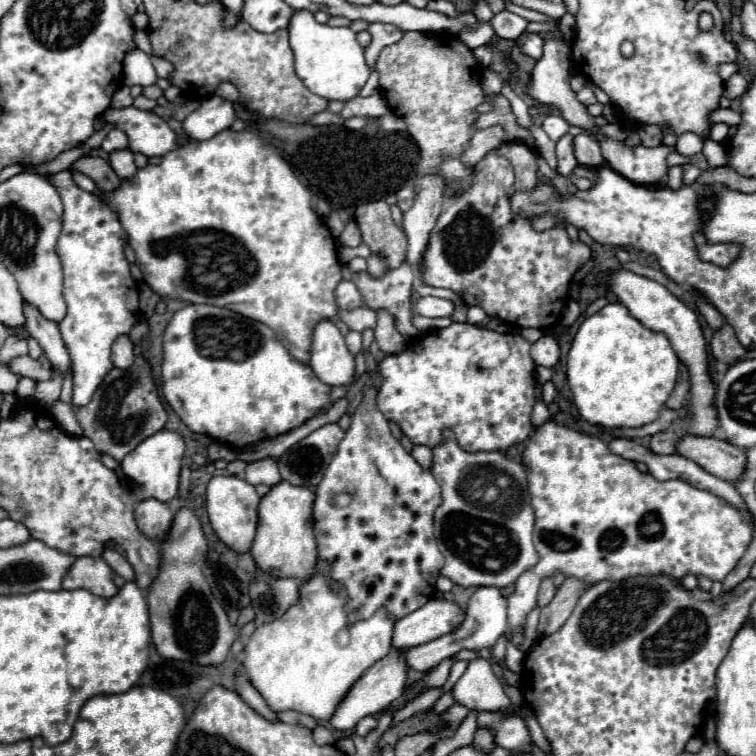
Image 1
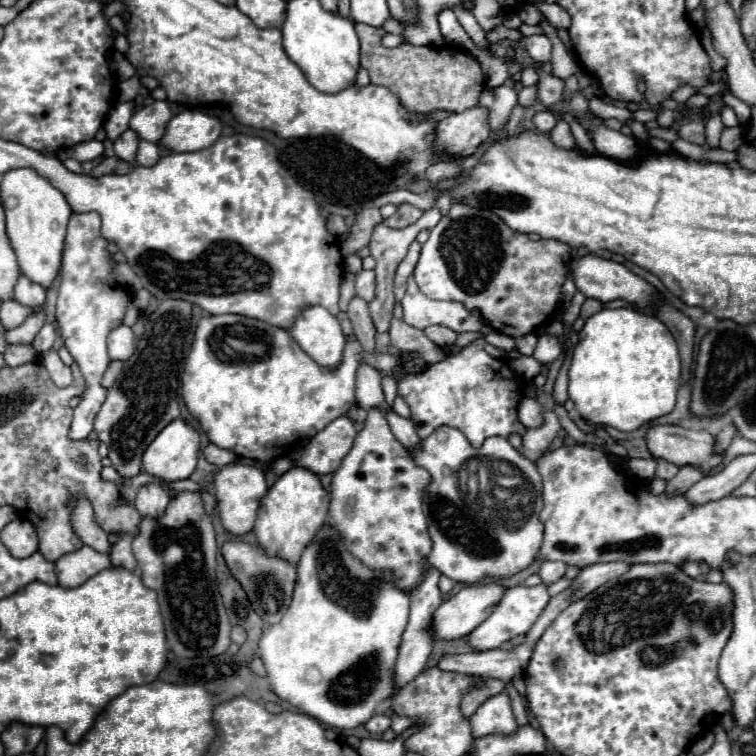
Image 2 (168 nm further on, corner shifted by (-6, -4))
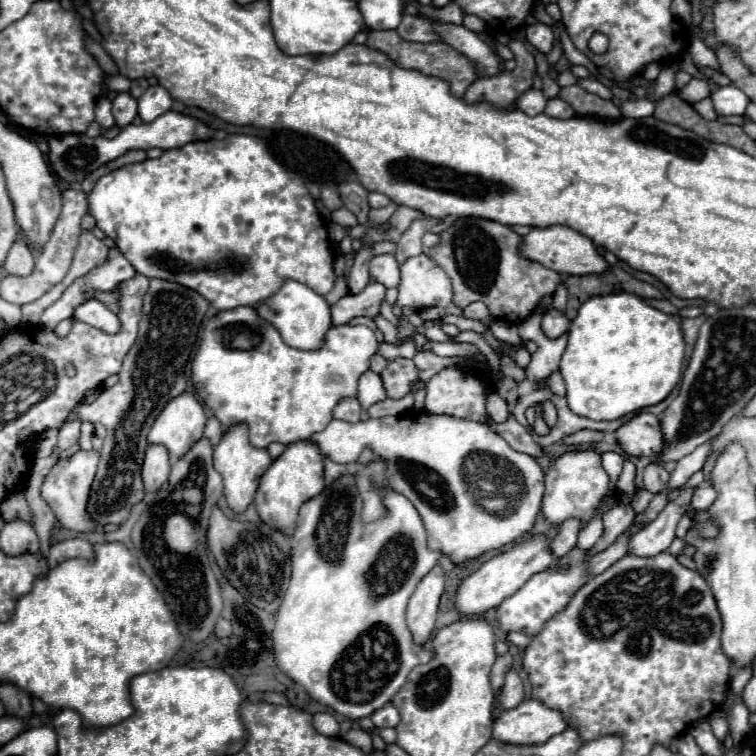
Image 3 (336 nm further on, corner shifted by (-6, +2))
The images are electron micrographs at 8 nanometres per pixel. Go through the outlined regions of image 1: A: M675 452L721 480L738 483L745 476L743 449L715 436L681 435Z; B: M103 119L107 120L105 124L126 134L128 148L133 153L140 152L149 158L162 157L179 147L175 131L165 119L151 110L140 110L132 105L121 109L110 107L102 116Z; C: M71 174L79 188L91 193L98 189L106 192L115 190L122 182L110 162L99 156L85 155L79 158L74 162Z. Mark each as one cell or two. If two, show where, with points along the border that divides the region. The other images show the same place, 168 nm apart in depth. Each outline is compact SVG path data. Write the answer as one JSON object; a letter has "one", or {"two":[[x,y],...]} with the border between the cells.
{"A":"one","B":"one","C":{"two":[[71,170],[75,169],[84,173],[98,188]]}}

